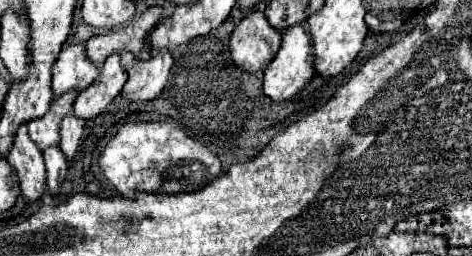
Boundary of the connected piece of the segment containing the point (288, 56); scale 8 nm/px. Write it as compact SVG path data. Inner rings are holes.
M294 25L284 31L282 35L282 47L276 53L274 61L264 69L264 85L262 91L266 97L272 101L286 101L294 97L298 91L304 89L304 85L312 79L314 69L312 69L312 43L310 35L302 25Z

